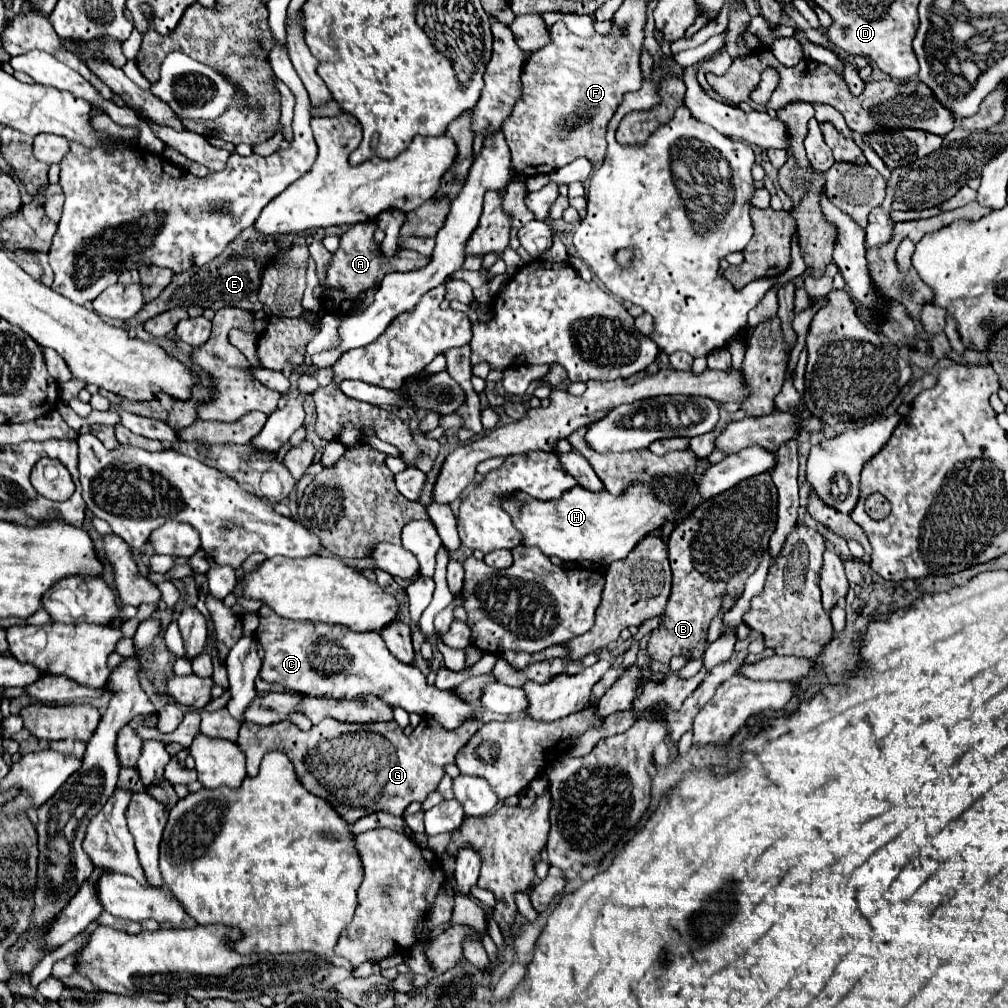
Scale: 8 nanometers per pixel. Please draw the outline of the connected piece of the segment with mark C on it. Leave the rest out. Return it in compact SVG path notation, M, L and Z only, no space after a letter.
M269 607L259 611L257 641L265 649L261 679L269 683L287 685L309 697L353 699L361 693L379 695L391 707L403 707L407 713L435 719L441 727L453 731L469 719L477 719L479 711L471 703L461 701L455 691L441 691L429 685L417 667L399 663L387 649L381 635L359 635L347 627L327 627L315 623L299 623L281 619Z

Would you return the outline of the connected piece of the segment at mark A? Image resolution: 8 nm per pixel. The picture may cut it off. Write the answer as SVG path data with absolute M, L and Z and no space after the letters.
M367 221L367 223L353 225L341 235L339 249L333 253L327 265L327 283L325 283L327 291L323 299L325 313L337 313L339 317L345 317L361 303L363 293L373 289L387 273L415 271L425 265L421 263L423 261L421 253L411 251L411 249L397 249L393 257L385 257L373 239L373 233L375 233L375 221Z

